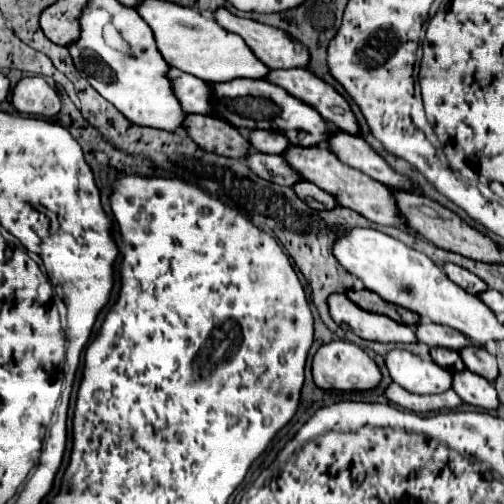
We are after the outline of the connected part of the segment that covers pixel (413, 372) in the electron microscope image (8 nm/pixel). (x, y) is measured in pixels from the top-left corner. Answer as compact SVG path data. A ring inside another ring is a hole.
M394 348L384 356L384 362L386 362L386 368L388 368L392 380L396 384L400 384L402 388L406 388L408 392L414 392L414 394L440 394L440 392L444 392L452 386L452 374L448 370L440 368L432 360L422 360L420 356L408 352L408 350Z

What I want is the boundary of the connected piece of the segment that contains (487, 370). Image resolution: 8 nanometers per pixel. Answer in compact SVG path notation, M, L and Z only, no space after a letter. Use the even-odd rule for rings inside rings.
M472 344L468 348L464 348L464 352L458 352L460 358L464 360L466 368L474 374L484 376L486 380L494 380L498 376L498 366L496 366L496 358L480 344Z

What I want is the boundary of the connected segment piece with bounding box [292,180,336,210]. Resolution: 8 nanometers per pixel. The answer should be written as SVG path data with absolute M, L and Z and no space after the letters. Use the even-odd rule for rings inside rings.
M300 180L296 182L294 186L294 192L310 206L314 206L316 210L322 210L322 208L334 208L336 206L336 198L330 196L328 192L320 190L316 184L308 182L308 180Z

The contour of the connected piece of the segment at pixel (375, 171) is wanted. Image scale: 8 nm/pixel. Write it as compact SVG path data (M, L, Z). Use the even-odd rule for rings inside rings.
M336 128L336 132L332 132L332 140L328 142L328 150L332 154L336 154L336 158L340 162L344 162L344 164L348 164L348 166L372 176L374 180L380 180L386 186L412 192L410 180L406 176L396 174L382 160L382 156L378 156L362 138Z

